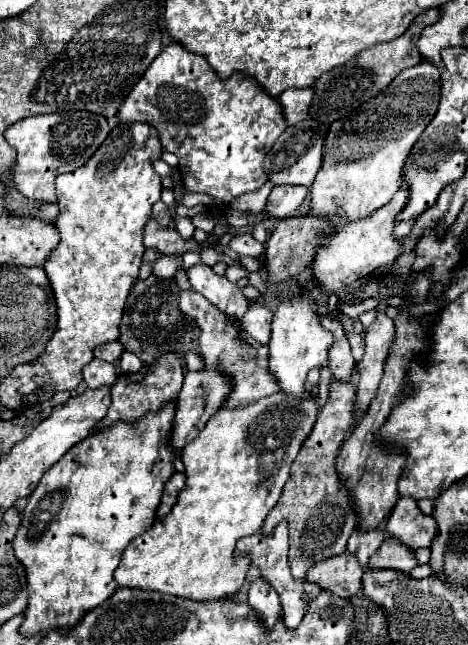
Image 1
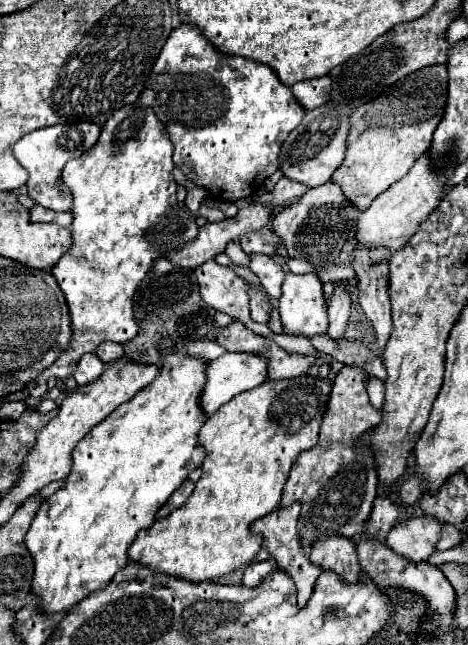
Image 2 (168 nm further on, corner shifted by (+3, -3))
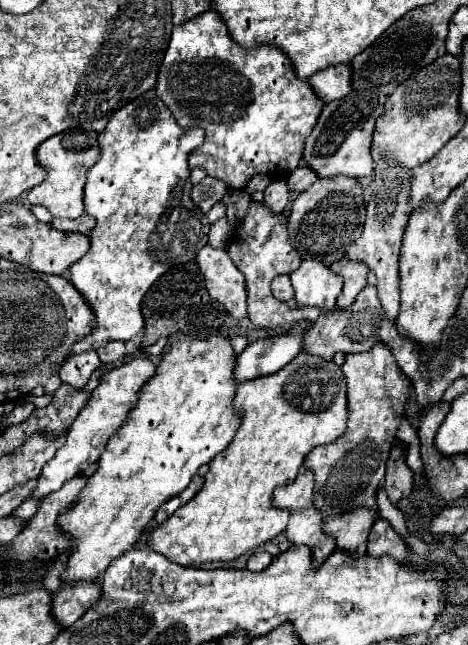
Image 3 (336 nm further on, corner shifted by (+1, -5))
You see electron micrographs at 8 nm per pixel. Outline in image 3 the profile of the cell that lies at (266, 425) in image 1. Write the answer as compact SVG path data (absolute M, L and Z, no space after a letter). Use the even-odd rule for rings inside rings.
M299 353L293 363L285 365L281 371L269 377L259 377L237 385L233 397L233 409L241 419L241 425L227 445L227 449L209 463L209 473L205 475L203 489L187 505L179 507L175 515L167 521L155 525L145 533L145 545L163 557L171 559L183 567L199 567L213 561L235 561L267 543L269 539L283 533L289 513L275 511L271 507L271 495L279 485L293 483L297 479L299 467L305 455L317 445L333 443L343 431L347 421L347 393L345 377L333 361L323 361L315 355Z

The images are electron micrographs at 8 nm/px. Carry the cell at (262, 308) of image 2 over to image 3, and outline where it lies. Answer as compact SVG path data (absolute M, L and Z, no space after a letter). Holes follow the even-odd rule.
M251 203L247 217L241 221L241 225L235 229L235 239L227 247L229 257L237 265L237 269L245 275L247 281L247 307L249 307L249 319L263 329L288 329L291 330L300 321L313 324L322 311L316 307L300 307L291 309L287 303L277 301L271 295L271 281L279 274L293 273L301 263L299 253L289 243L287 235L287 223L283 215L273 215L263 203Z

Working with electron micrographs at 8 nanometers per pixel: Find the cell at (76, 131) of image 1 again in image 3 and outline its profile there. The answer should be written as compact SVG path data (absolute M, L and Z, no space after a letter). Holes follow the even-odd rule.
M67 129L59 135L53 135L45 139L37 151L35 157L39 165L47 171L47 177L41 185L33 187L27 195L31 205L43 205L51 211L53 217L69 217L75 219L83 215L83 187L85 187L85 173L87 169L99 159L99 147L97 147L97 133L95 131L81 131L81 129Z

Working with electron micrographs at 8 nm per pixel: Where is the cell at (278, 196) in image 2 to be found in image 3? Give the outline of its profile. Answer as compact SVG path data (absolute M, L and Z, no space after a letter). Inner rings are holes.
M299 165L295 171L289 173L289 177L287 177L287 187L289 187L289 191L293 191L293 193L301 193L303 189L311 187L317 179L319 179L319 177L315 177L315 171L311 171L311 169L305 167L305 165Z

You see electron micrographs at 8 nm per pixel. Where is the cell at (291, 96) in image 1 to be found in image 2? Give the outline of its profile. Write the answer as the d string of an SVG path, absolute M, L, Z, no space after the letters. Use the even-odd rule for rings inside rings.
M325 75L325 77L317 77L317 79L307 79L307 81L299 81L295 83L291 89L293 89L293 95L297 97L297 101L307 109L317 109L319 105L327 103L329 101L329 95L331 95L331 77Z

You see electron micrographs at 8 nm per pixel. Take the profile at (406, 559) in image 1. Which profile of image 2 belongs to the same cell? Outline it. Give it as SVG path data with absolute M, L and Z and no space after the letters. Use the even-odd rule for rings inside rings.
M431 515L411 517L403 523L397 523L385 541L389 547L393 547L393 551L419 563L425 561L431 551L435 551L443 525L443 521Z

